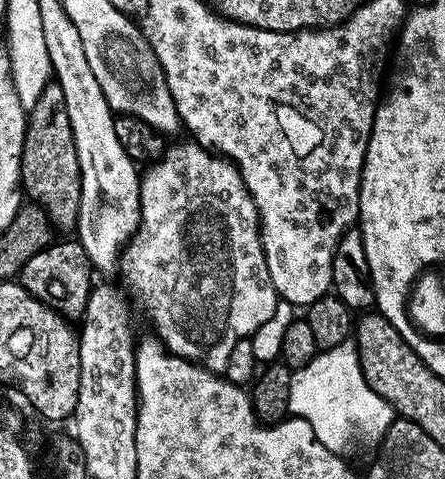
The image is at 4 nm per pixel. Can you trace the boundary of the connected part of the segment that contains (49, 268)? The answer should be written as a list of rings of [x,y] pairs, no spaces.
[[[53,241],[34,256],[30,256],[30,260],[26,260],[26,264],[20,270],[18,281],[38,301],[46,303],[67,319],[76,320],[83,315],[88,297],[94,289],[94,281],[92,282],[94,264],[86,256],[80,241],[71,241]]]

